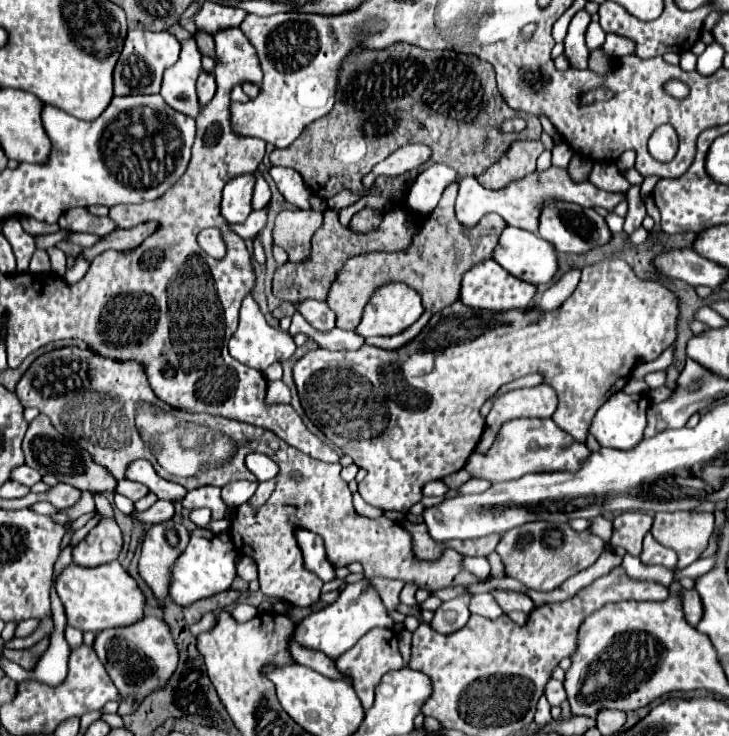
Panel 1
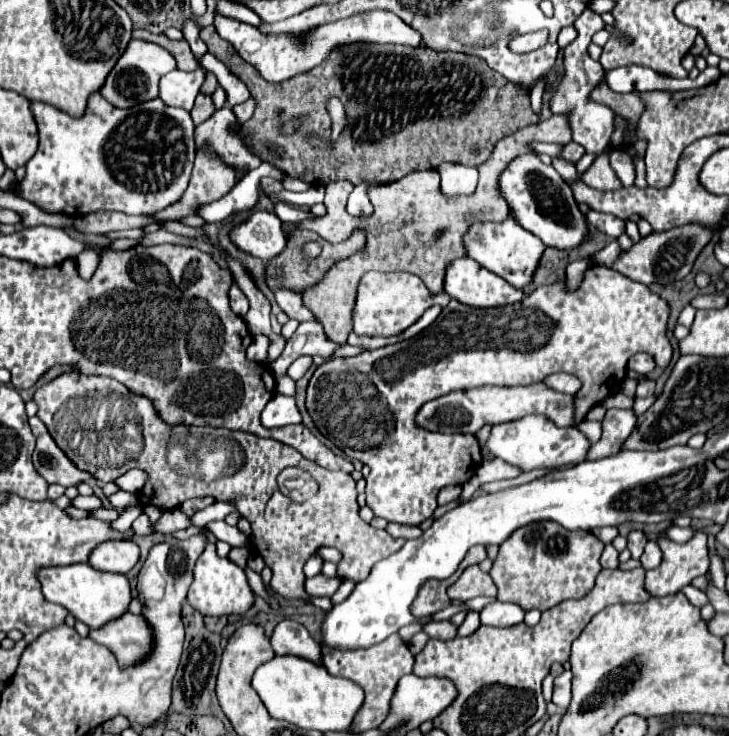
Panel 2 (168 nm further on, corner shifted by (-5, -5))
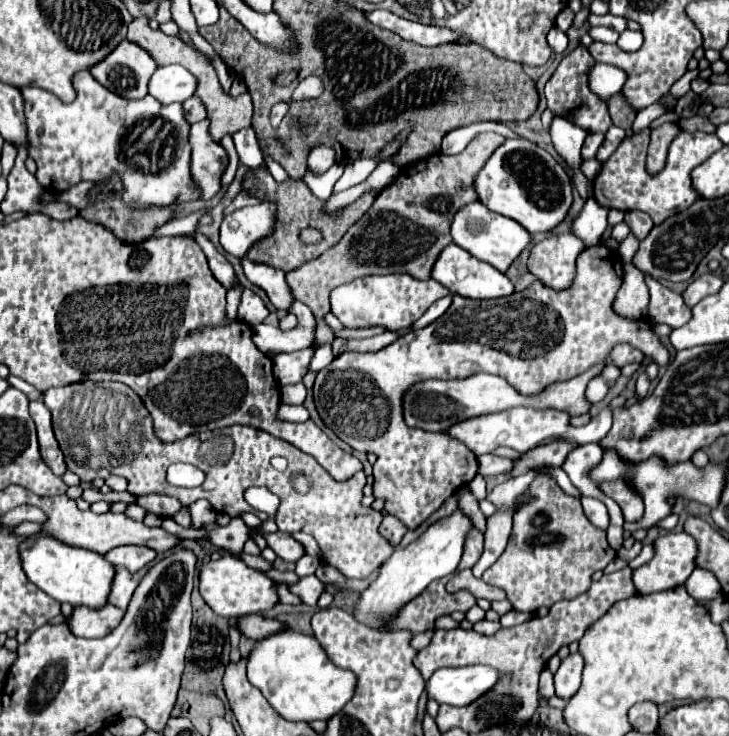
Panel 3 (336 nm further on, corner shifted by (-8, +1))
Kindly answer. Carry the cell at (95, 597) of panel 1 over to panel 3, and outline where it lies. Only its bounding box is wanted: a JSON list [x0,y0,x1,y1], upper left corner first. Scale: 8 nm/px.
[21,536,115,610]

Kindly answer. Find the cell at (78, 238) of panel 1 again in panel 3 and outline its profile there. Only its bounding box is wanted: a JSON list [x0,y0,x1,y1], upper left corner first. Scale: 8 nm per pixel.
[227,284,243,320]

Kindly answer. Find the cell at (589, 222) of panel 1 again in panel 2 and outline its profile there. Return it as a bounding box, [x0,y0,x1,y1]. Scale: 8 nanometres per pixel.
[500,154,588,250]

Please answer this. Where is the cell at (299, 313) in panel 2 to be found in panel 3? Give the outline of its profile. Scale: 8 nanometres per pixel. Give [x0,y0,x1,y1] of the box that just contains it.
[243,258,293,310]

